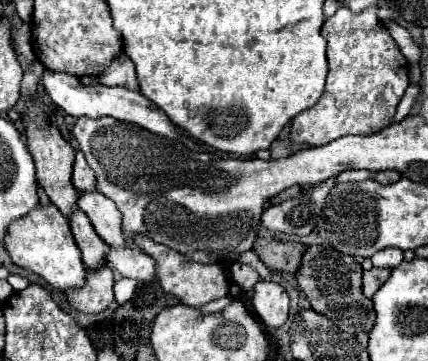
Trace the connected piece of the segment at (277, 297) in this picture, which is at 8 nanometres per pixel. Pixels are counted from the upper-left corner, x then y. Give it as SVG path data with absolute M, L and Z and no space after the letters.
M258 281L254 285L252 305L258 317L262 319L262 323L274 329L286 321L288 309L290 309L286 291L278 283L272 283L272 281Z

